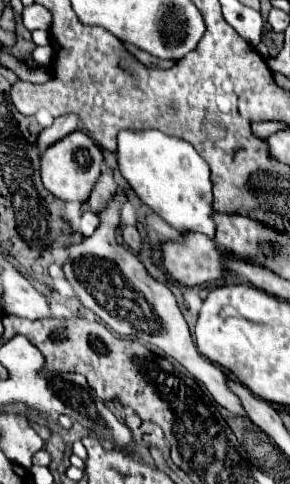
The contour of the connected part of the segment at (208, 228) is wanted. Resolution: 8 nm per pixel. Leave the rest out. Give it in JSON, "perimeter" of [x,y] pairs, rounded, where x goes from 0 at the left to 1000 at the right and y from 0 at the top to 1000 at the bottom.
{"perimeter":[[[517,267],[517,271],[421,271],[407,279],[407,349],[421,353],[428,370],[455,382],[476,407],[538,436],[572,461],[586,461],[621,481],[676,477],[717,490],[738,490],[738,461],[724,452],[731,440],[731,378],[724,378],[724,349],[717,337],[669,312],[655,295],[634,287],[593,283],[579,287],[572,275]]]}

